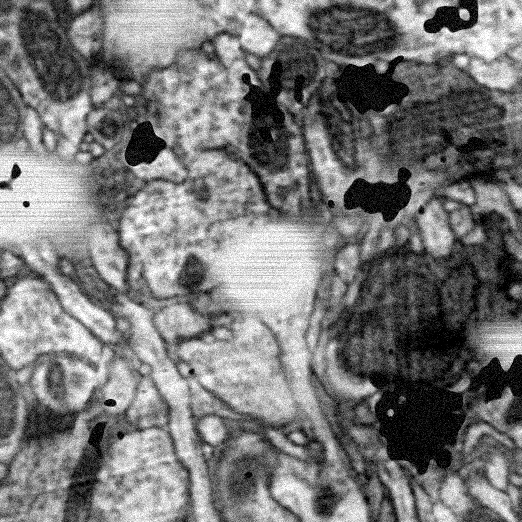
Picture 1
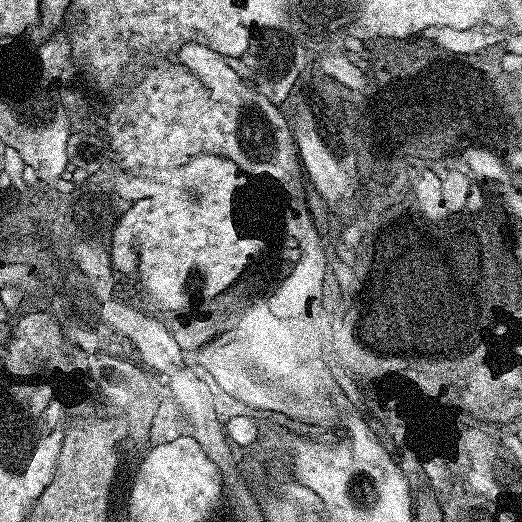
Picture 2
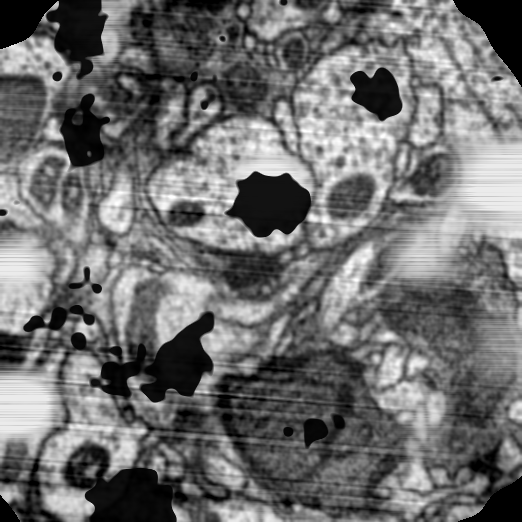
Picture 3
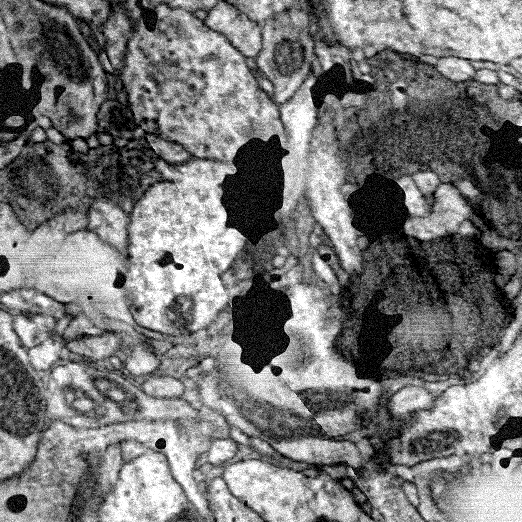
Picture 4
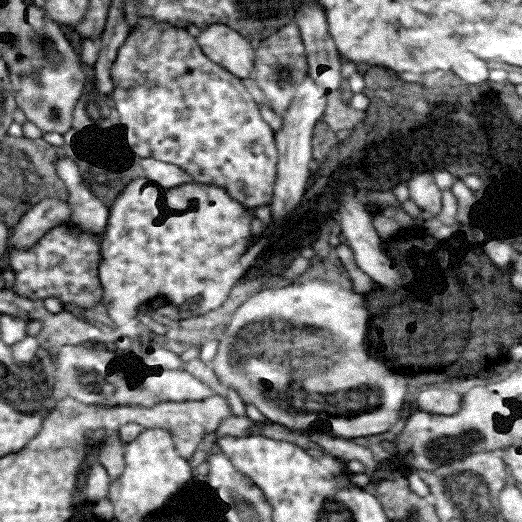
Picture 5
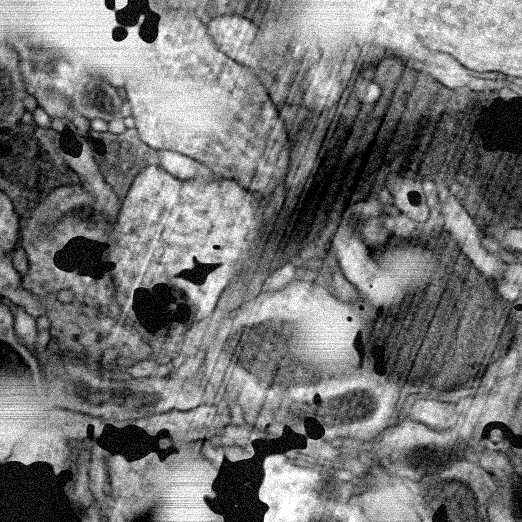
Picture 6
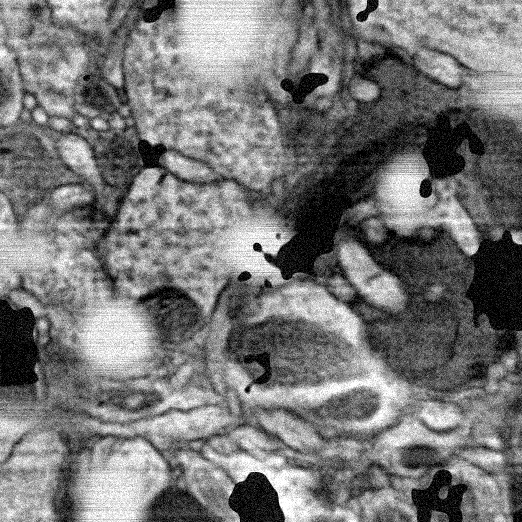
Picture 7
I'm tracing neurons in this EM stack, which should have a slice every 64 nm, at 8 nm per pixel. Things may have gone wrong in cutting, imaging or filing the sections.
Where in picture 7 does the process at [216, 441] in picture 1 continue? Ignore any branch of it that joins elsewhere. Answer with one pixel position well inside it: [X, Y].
[252, 441]

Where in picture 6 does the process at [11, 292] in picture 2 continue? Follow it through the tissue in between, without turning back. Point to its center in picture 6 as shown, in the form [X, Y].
[59, 202]

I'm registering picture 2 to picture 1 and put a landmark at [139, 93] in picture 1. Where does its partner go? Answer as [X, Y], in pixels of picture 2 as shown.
[113, 116]

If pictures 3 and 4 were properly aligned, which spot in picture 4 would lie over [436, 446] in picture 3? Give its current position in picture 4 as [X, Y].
[506, 220]

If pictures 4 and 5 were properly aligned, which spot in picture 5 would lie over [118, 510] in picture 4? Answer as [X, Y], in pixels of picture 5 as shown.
[123, 489]

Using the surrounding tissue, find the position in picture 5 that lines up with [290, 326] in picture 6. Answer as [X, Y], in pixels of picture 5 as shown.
[303, 317]

